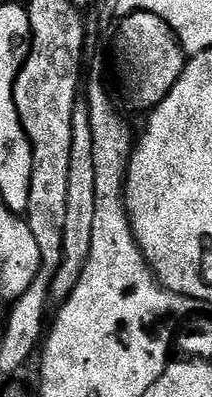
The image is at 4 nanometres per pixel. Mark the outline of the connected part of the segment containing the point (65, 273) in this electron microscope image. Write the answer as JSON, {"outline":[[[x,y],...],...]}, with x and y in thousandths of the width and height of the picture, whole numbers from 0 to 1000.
{"outline":[[[363,252],[340,292],[340,358],[330,360],[330,443],[311,461],[311,574],[292,592],[302,650],[245,713],[245,738],[335,738],[387,693],[425,632],[425,602],[443,592],[443,340],[425,320],[425,280],[410,252]]]}

